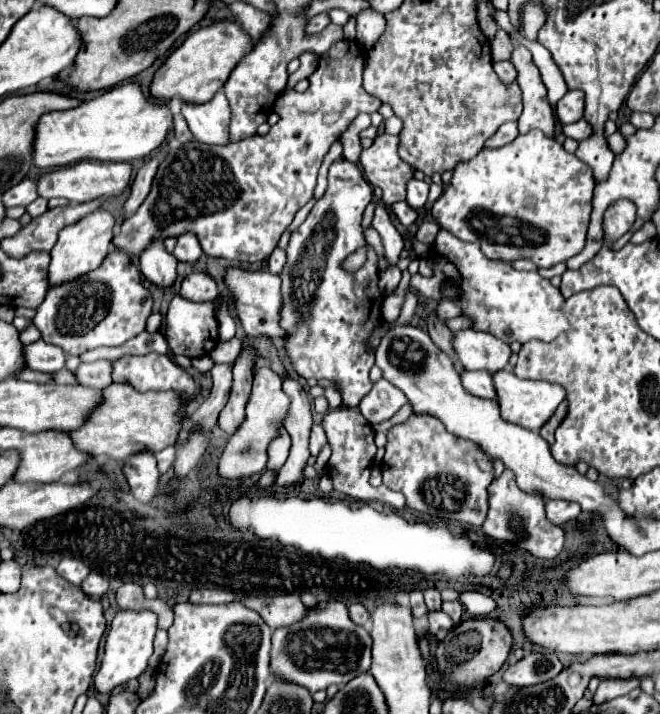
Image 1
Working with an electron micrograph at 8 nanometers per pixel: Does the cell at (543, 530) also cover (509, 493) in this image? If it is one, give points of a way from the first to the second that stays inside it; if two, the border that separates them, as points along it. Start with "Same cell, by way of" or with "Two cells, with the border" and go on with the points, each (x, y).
Same cell, by way of (531, 522), (530, 505)

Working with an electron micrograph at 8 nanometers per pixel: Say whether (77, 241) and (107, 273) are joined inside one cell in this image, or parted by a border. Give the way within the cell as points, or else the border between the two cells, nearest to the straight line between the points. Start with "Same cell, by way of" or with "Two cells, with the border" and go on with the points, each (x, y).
Two cells, with the border (47, 289), (64, 285), (66, 282), (76, 281), (78, 278), (91, 273), (92, 270), (97, 270), (110, 250)

